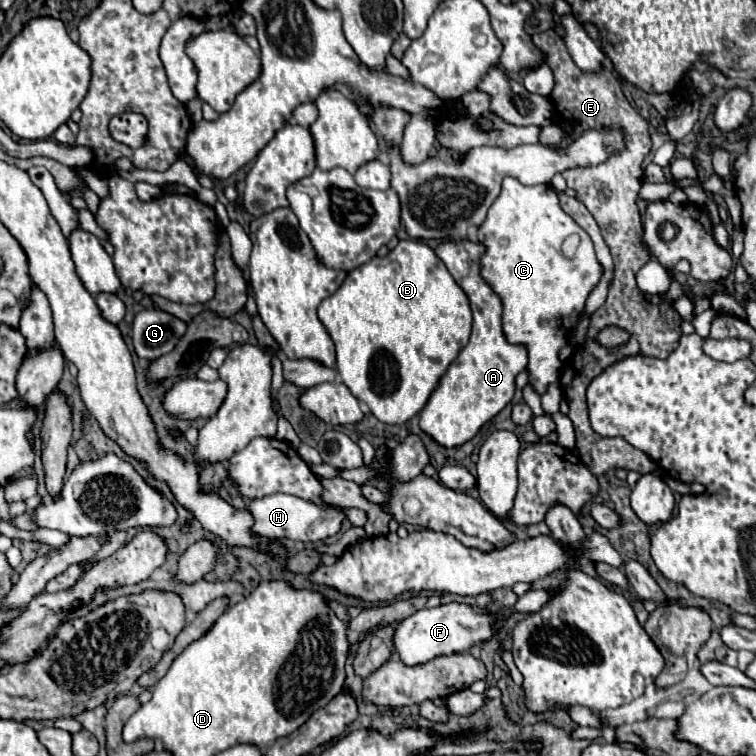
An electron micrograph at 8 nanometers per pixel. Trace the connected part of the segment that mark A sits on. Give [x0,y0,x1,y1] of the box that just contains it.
[419,240,527,448]

